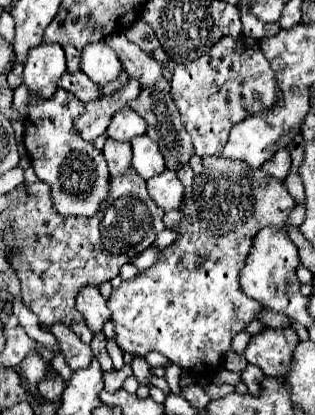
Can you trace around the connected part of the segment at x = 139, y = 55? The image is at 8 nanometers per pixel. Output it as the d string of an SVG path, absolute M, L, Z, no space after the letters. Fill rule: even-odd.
M113 34L107 38L107 42L113 46L113 50L117 50L121 62L125 62L125 72L137 78L141 88L151 88L163 78L161 64L151 54L145 54L139 46L131 44L125 34Z

